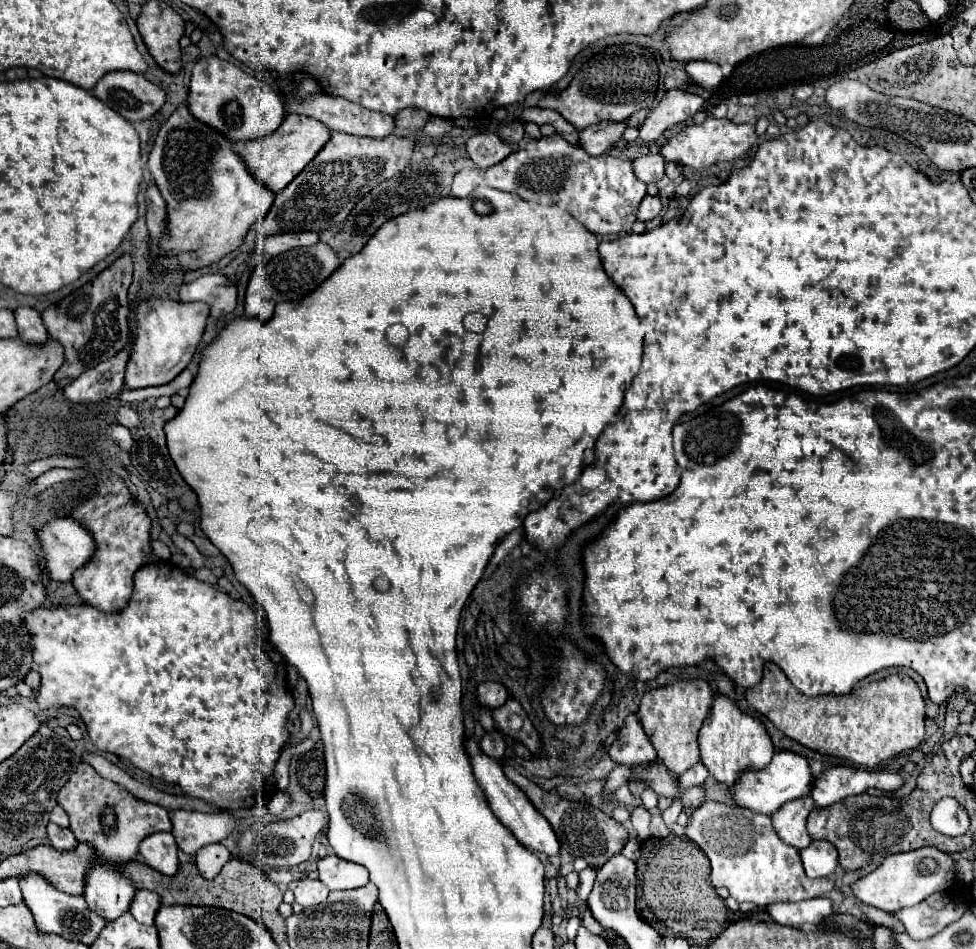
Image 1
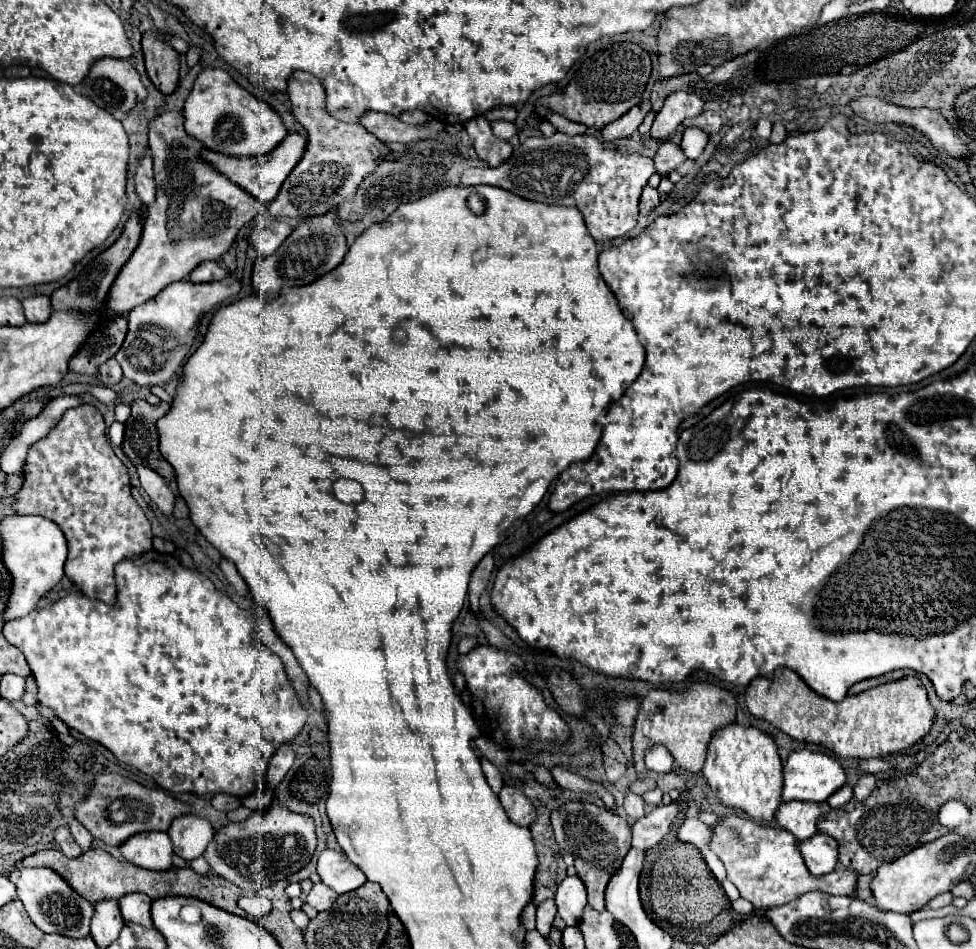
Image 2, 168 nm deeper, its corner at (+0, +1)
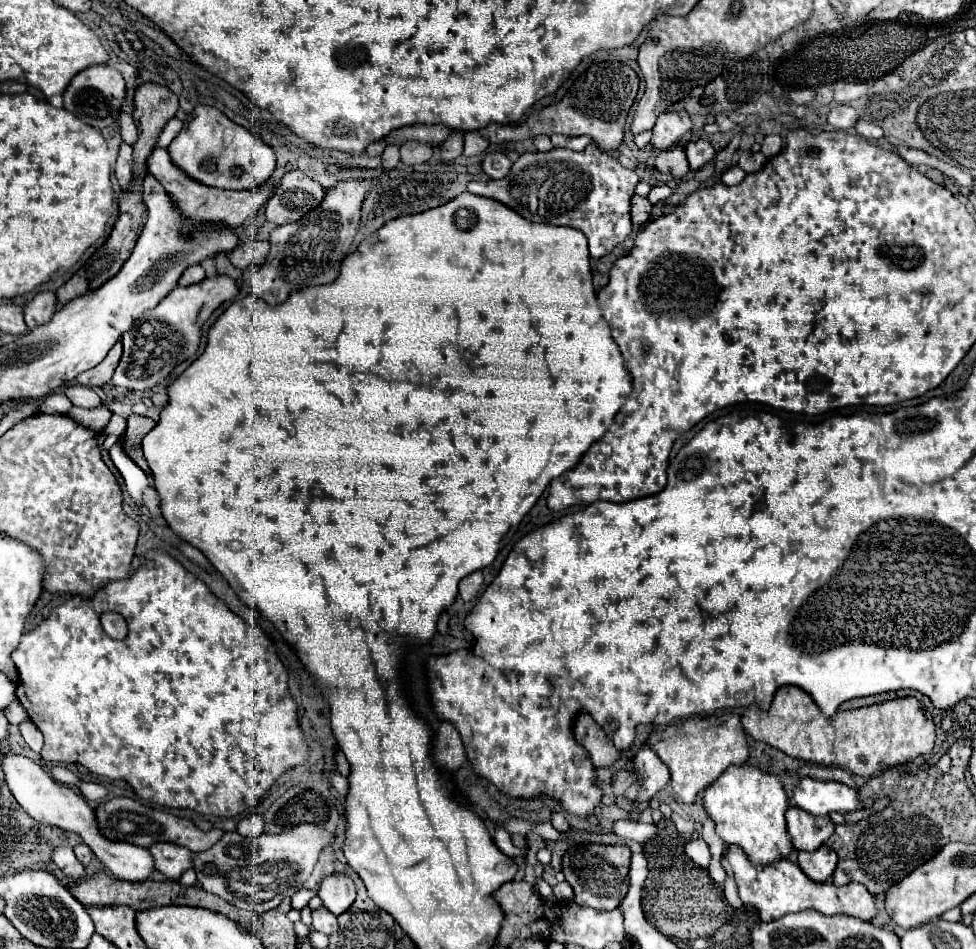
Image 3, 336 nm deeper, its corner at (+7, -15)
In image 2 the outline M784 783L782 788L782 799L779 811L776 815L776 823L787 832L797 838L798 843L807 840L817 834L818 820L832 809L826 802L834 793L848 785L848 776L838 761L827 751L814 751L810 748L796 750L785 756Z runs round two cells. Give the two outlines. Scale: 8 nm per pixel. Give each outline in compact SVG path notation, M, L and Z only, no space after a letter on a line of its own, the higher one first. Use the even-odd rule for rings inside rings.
M810 748L796 750L785 756L784 762L784 783L782 788L782 799L784 801L801 800L812 803L824 803L834 793L840 791L842 787L848 785L848 776L838 761L827 751L814 751Z
M791 800L780 804L776 823L797 838L798 843L817 834L818 820L831 811L827 803Z

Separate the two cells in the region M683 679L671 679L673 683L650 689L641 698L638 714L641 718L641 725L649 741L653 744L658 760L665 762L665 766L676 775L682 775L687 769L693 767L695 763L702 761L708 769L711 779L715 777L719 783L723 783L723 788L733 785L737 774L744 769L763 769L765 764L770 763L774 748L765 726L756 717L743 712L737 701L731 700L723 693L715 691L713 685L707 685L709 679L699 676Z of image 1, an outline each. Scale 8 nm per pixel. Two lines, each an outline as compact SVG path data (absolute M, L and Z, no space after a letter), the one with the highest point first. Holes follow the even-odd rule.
M695 676L683 679L671 679L673 683L650 689L641 698L641 704L638 708L638 714L641 718L641 725L649 741L653 744L658 760L665 762L665 766L673 771L676 775L682 775L687 769L693 767L695 763L700 761L700 749L698 744L698 733L702 727L703 721L709 715L711 710L711 702L714 696L715 688L713 685L707 685L709 679L699 676L699 679L694 679Z
M714 692L709 715L703 721L698 733L700 760L708 769L711 779L715 777L723 788L733 785L737 774L744 769L763 769L770 763L774 748L765 726L756 717L743 712L737 701L723 693Z

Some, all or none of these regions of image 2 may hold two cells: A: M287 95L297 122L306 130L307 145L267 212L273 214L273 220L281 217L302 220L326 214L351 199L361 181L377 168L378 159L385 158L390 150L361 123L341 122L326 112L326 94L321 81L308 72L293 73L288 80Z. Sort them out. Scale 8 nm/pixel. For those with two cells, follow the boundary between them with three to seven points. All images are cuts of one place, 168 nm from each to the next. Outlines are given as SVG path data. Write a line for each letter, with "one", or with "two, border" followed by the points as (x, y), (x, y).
A: one

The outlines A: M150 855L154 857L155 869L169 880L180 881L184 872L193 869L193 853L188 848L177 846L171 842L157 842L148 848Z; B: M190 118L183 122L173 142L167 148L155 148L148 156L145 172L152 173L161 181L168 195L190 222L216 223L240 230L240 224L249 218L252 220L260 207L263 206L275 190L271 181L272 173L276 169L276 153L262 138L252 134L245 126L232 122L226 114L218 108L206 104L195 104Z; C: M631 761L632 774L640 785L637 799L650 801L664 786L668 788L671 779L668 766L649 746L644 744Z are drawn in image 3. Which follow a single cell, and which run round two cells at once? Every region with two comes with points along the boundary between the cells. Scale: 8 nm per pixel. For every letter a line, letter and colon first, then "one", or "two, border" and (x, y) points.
A: one
B: two, border (168, 149), (169, 157), (188, 175), (214, 187), (255, 189), (268, 178), (270, 179)
C: one

